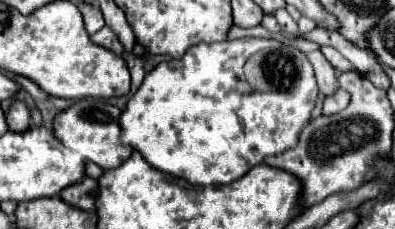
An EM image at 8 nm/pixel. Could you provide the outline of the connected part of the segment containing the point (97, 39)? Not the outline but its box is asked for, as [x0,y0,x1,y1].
[90,27,124,55]

